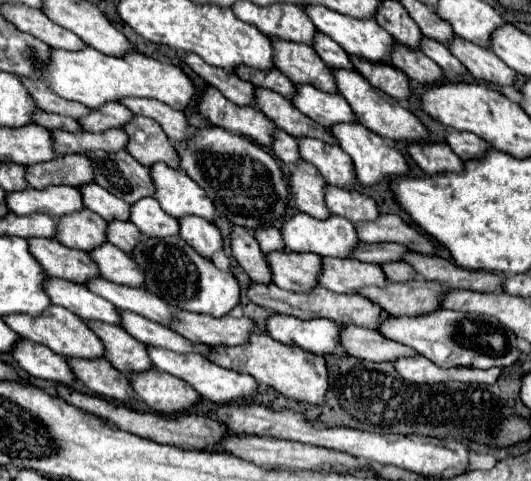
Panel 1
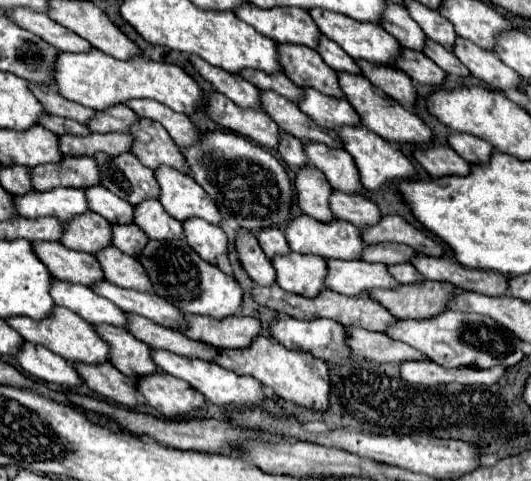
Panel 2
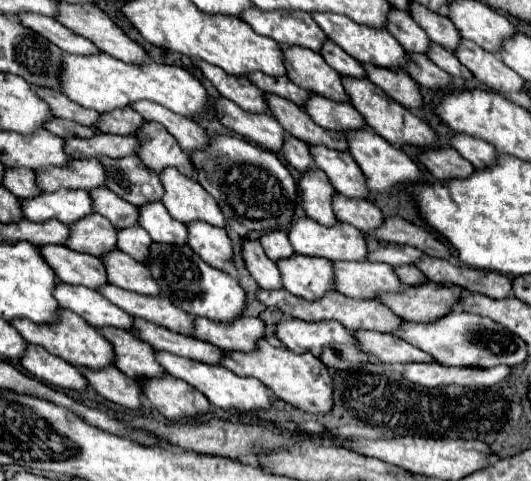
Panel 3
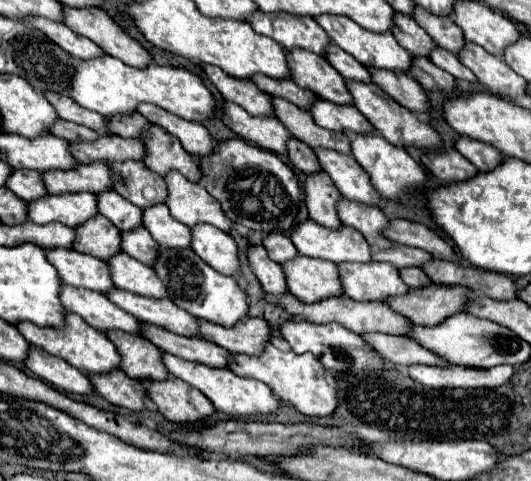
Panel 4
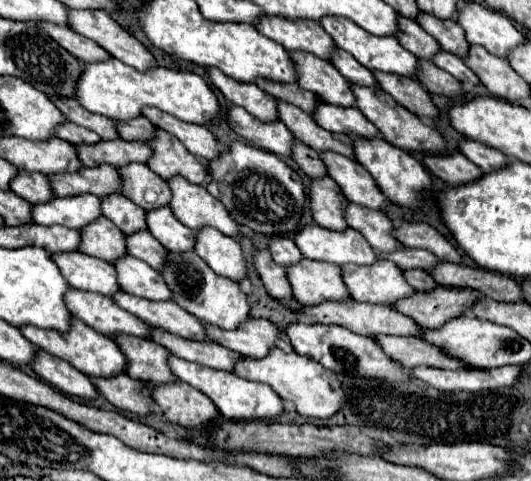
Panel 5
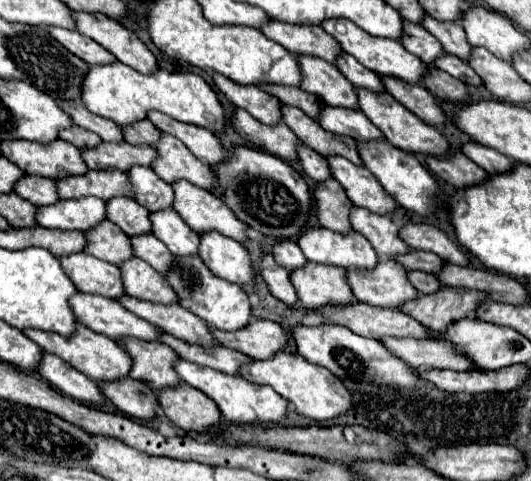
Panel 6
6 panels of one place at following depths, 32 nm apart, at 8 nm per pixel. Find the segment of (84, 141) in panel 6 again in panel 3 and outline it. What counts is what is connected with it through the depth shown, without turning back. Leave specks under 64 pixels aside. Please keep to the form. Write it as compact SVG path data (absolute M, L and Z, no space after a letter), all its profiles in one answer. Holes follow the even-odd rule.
M52 118L50 124L48 124L48 130L60 138L92 138L96 136L96 132L92 128L86 128L86 126L80 126L76 122L68 122L68 120L62 120L62 118Z

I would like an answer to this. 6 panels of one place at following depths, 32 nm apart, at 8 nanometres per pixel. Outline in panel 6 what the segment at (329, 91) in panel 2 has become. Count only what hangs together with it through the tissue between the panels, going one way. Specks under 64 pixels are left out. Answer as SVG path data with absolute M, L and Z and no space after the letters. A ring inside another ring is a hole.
M298 56L300 68L304 70L302 90L316 94L328 106L340 106L348 110L358 110L358 94L352 82L334 64L324 64L324 60L312 60L312 56Z

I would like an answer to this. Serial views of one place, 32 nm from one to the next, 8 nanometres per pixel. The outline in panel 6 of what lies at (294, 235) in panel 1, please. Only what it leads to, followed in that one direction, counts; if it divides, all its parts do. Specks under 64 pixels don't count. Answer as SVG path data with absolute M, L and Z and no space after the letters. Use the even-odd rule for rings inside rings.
M314 228L306 230L298 238L298 246L304 256L316 264L372 270L380 262L372 244L368 244L368 240L364 240L358 232L344 236L328 228Z

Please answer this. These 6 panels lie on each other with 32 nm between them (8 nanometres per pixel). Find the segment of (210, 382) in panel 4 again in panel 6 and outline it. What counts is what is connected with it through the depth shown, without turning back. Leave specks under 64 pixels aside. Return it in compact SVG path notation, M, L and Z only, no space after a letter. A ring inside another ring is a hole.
M178 360L174 370L180 374L180 378L186 384L190 384L190 386L198 388L200 392L204 392L206 396L210 396L216 402L216 406L220 408L224 420L230 422L230 424L236 424L236 426L244 426L244 424L260 424L260 426L282 424L282 420L288 414L288 400L284 400L282 396L272 392L272 388L268 388L268 386L252 384L252 382L240 378L240 376L224 376L222 372L198 366L198 364L188 362L188 360Z

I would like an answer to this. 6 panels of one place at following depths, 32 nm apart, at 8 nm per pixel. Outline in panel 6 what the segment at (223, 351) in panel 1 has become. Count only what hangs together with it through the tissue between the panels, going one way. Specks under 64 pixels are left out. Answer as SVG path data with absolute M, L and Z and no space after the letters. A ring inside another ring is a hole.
M280 352L280 356L274 356L272 360L266 360L266 362L252 360L252 364L248 364L248 368L244 368L244 372L240 372L240 376L254 384L274 388L280 396L284 396L288 402L292 402L296 406L298 414L308 416L318 422L344 416L354 408L354 396L342 384L342 380L336 378L332 372L328 372L328 368L322 368L322 366L316 366L316 364L304 360L300 354Z

